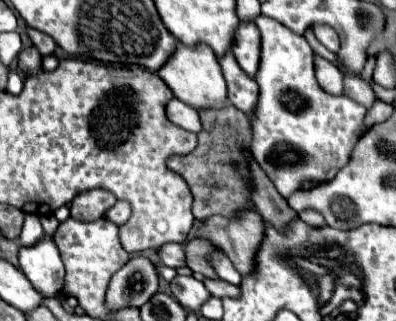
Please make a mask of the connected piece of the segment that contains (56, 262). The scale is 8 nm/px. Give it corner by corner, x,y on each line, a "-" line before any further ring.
43,236
33,248
21,248
19,268
43,298
57,298
61,302
67,298
63,284
65,268
51,236

